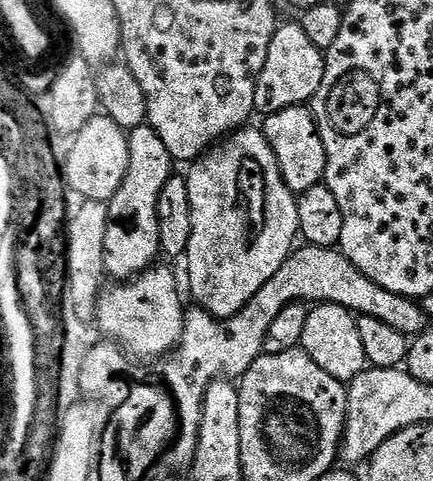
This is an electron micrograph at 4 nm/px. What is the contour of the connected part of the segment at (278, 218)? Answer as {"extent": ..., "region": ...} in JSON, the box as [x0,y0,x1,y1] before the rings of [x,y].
{"extent":[185,129,299,319],"region":[[[240,129],[226,136],[185,175],[189,185],[189,201],[193,204],[193,237],[189,237],[185,256],[187,283],[191,286],[194,302],[216,319],[233,317],[250,301],[253,293],[257,293],[257,289],[261,289],[261,285],[265,285],[265,281],[281,269],[296,246],[295,239],[299,235],[296,192],[284,185],[277,157],[262,130],[247,130]]]}

